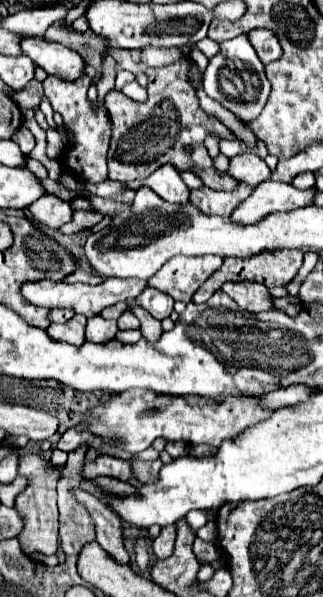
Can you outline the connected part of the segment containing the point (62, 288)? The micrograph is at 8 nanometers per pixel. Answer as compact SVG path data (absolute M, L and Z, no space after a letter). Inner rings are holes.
M111 277L105 279L103 283L91 287L91 285L83 285L83 283L75 283L75 285L67 285L67 283L55 283L55 281L37 281L37 283L29 283L21 287L23 297L33 303L33 305L41 305L47 309L63 309L69 307L75 313L81 313L85 317L93 317L97 315L103 307L107 305L115 305L119 301L127 301L127 299L135 299L141 295L141 291L147 287L147 281L129 277L129 279L119 279L119 277Z

